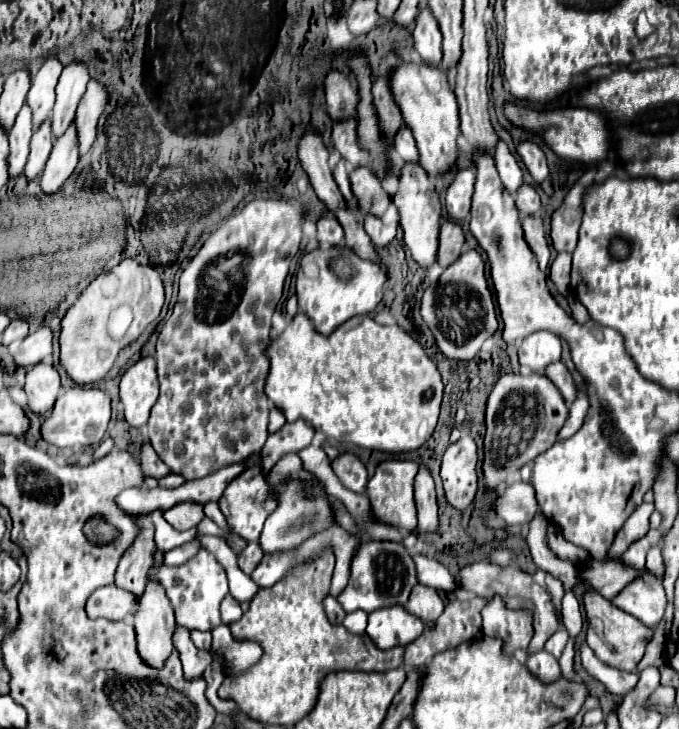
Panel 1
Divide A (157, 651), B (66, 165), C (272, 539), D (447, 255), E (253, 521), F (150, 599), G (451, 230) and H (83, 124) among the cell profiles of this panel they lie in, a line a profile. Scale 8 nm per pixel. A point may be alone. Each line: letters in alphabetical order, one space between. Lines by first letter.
A F
B
C
D G
E
H

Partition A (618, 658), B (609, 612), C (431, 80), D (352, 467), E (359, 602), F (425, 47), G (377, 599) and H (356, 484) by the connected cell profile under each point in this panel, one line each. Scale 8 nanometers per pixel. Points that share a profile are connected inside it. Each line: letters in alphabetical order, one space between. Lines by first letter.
A B
C
D H
E G
F

